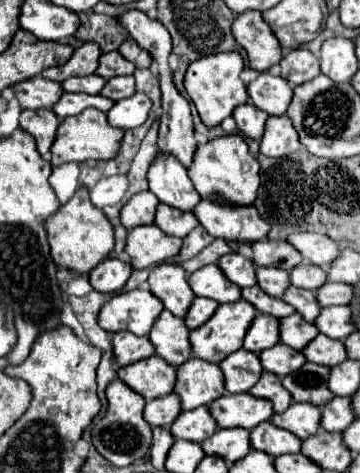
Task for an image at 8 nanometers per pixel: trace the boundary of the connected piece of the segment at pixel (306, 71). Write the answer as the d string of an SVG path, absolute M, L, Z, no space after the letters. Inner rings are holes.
M305 47L287 51L281 59L281 77L285 77L291 85L301 85L319 75L319 59Z

